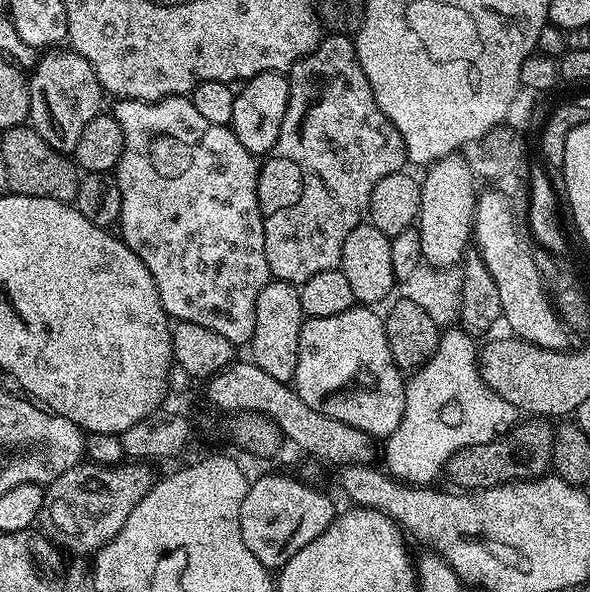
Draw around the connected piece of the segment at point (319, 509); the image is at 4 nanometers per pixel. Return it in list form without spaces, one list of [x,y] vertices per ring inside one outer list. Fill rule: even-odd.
[[[260,477],[249,484],[246,495],[240,504],[240,541],[250,551],[253,562],[269,571],[283,569],[291,557],[298,555],[306,543],[314,543],[326,527],[338,516],[338,509],[332,506],[332,501],[324,493],[295,481],[292,477]]]

